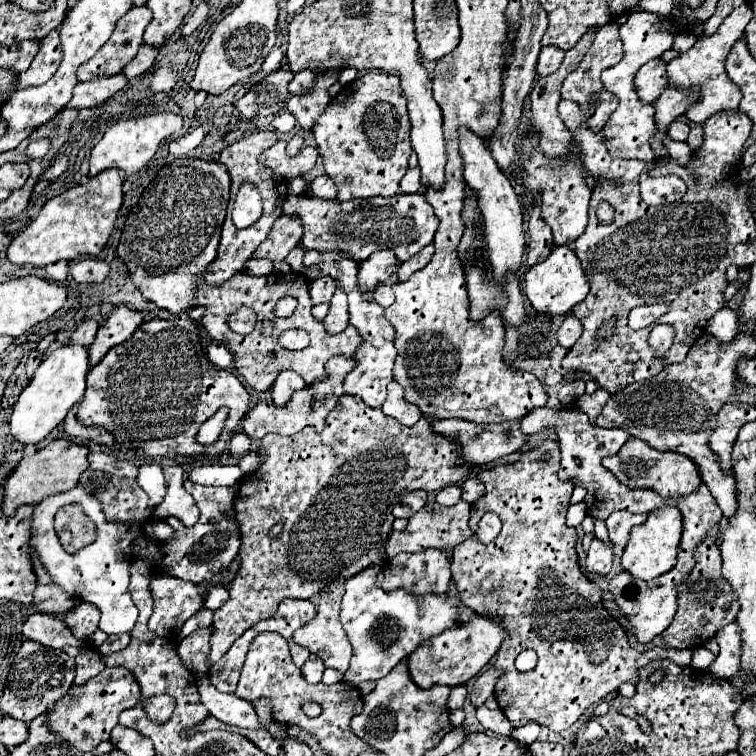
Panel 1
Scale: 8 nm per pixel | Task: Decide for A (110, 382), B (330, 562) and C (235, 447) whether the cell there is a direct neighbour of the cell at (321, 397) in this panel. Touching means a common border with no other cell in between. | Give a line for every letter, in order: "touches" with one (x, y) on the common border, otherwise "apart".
A: touches (246, 413)
B: touches (306, 425)
C: touches (247, 434)

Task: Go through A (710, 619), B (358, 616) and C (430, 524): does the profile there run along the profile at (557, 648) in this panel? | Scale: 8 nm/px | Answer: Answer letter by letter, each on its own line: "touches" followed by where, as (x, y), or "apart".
A: touches (679, 649)
B: touches (459, 598)
C: touches (469, 519)

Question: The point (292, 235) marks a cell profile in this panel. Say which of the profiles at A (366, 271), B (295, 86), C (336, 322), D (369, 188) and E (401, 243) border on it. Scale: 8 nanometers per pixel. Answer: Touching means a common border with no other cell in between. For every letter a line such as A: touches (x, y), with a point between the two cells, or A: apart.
A: apart
B: apart
C: apart
D: apart
E: touches (301, 224)

